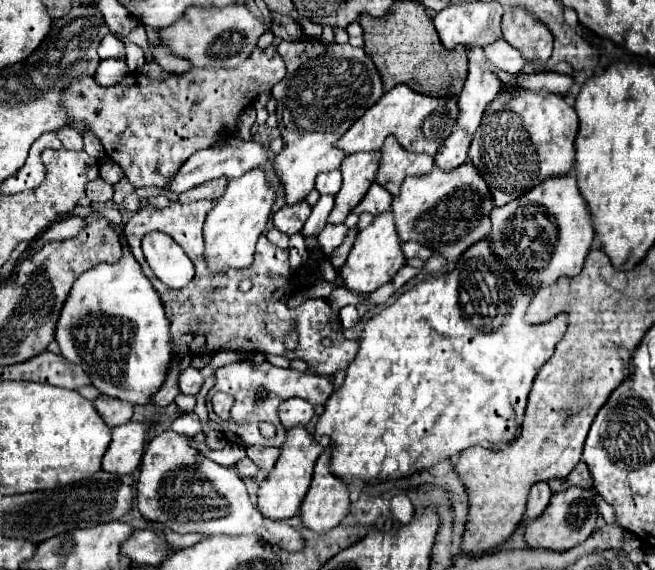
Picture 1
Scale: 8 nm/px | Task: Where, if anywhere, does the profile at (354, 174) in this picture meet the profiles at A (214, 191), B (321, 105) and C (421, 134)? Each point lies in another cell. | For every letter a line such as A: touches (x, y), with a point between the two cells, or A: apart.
A: apart
B: touches (342, 161)
C: touches (363, 151)

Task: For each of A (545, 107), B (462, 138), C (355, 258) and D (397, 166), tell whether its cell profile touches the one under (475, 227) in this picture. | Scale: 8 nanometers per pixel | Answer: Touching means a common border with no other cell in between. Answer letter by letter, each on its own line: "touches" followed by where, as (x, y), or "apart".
A: touches (484, 180)
B: touches (451, 169)
C: touches (396, 226)
D: touches (412, 175)

